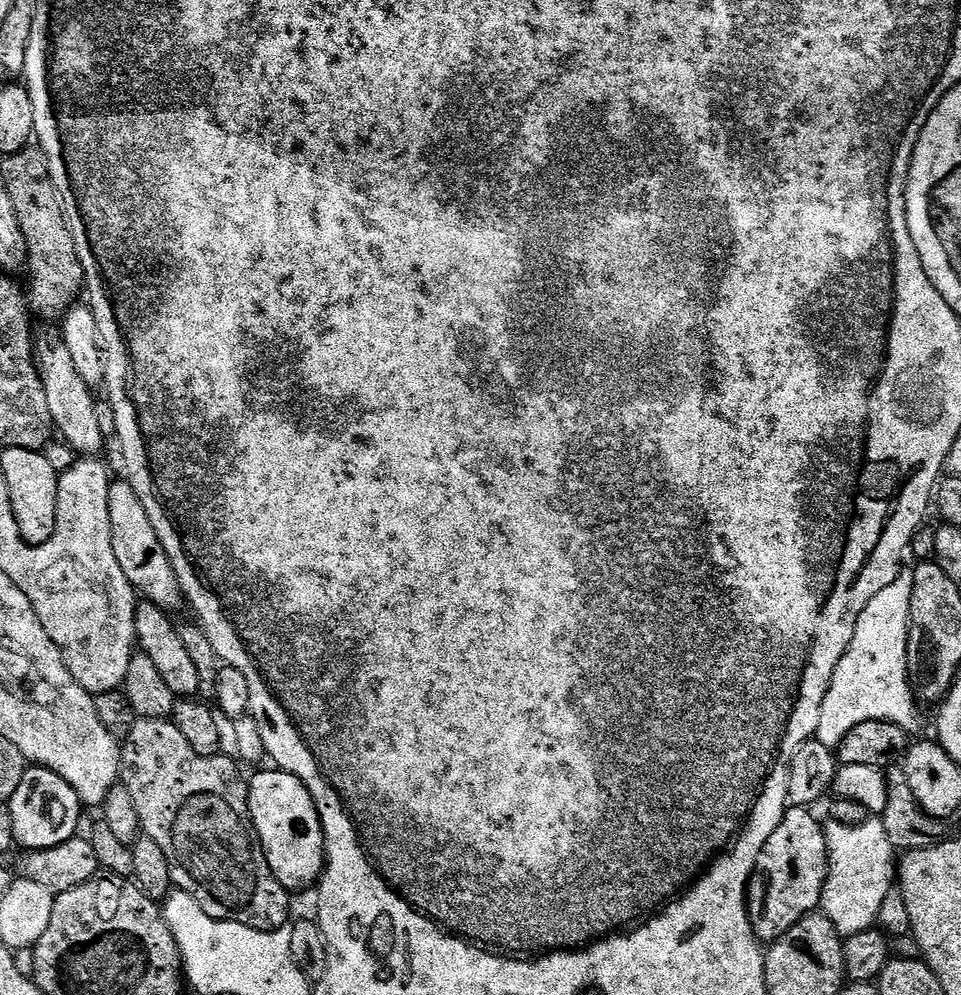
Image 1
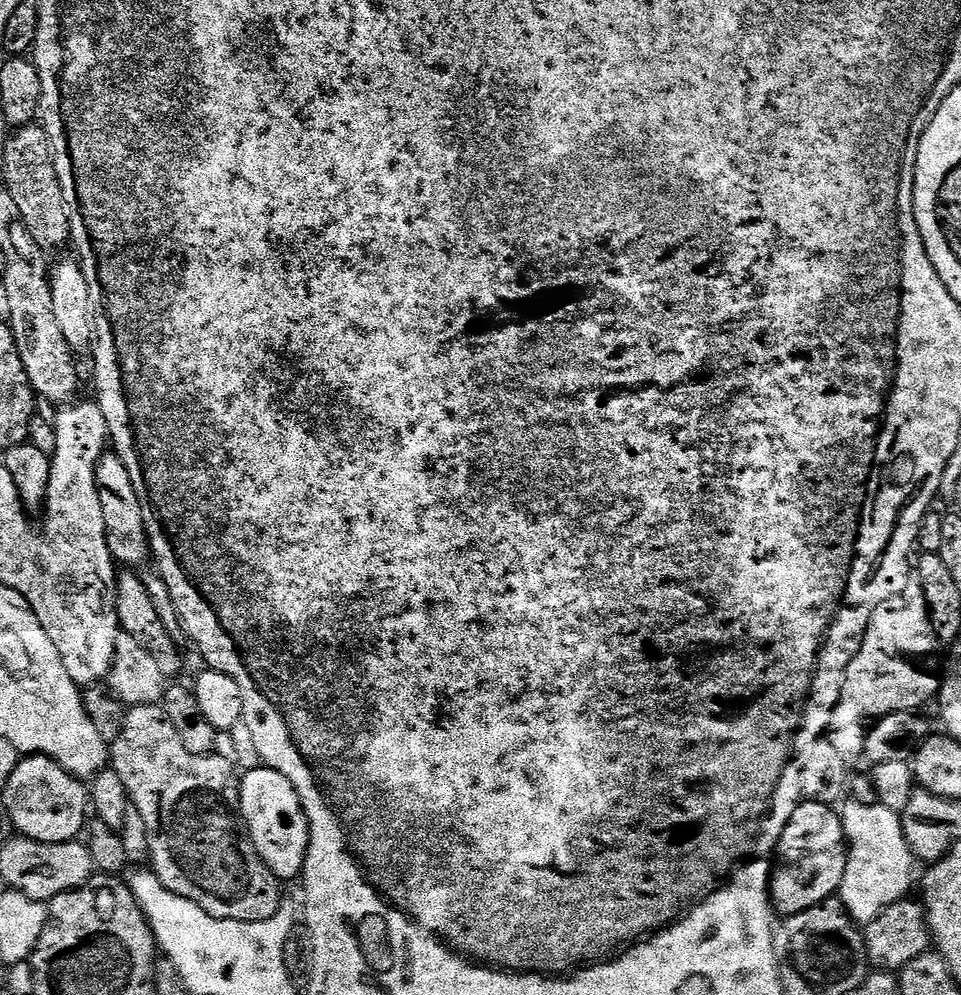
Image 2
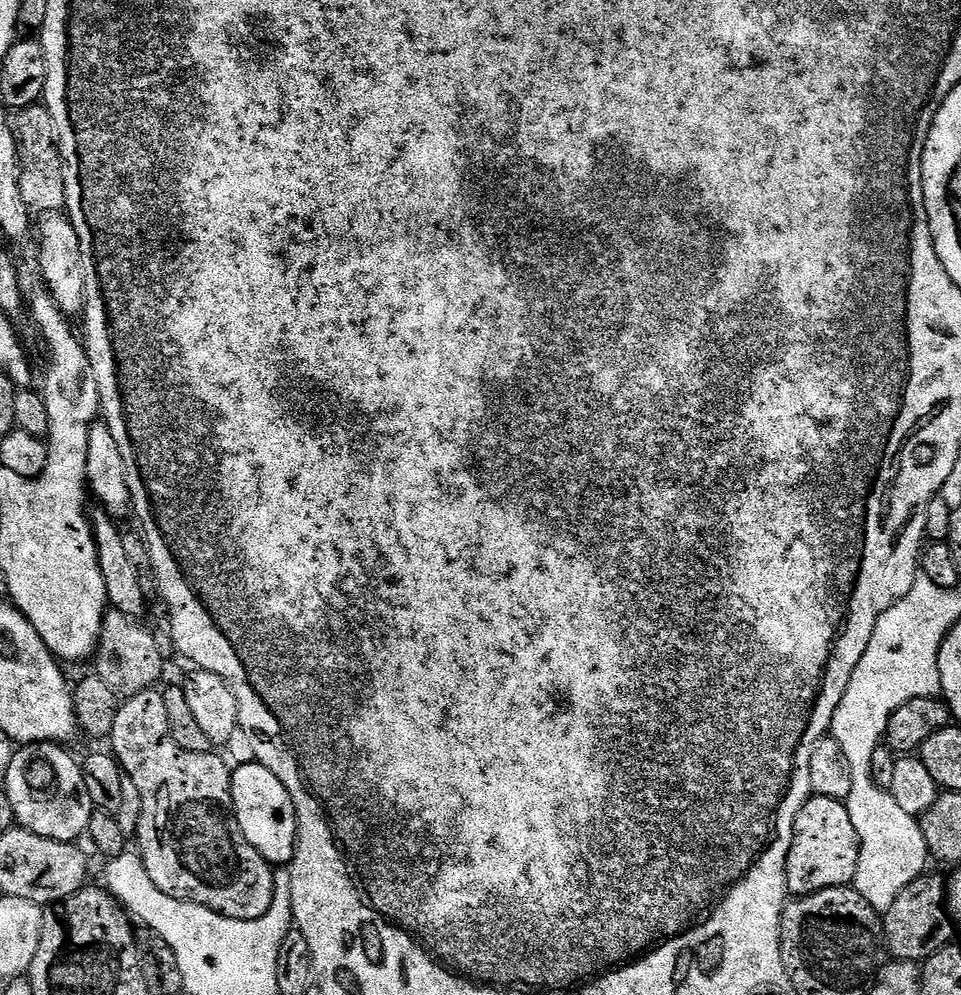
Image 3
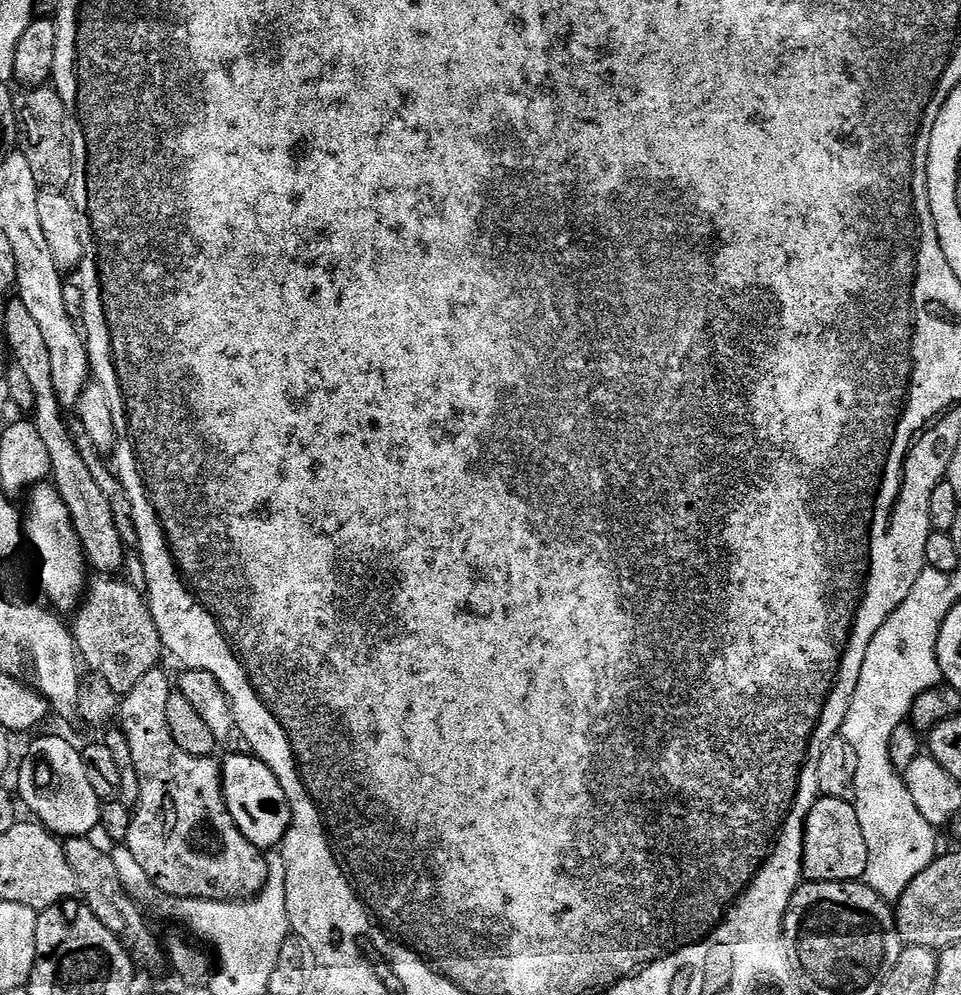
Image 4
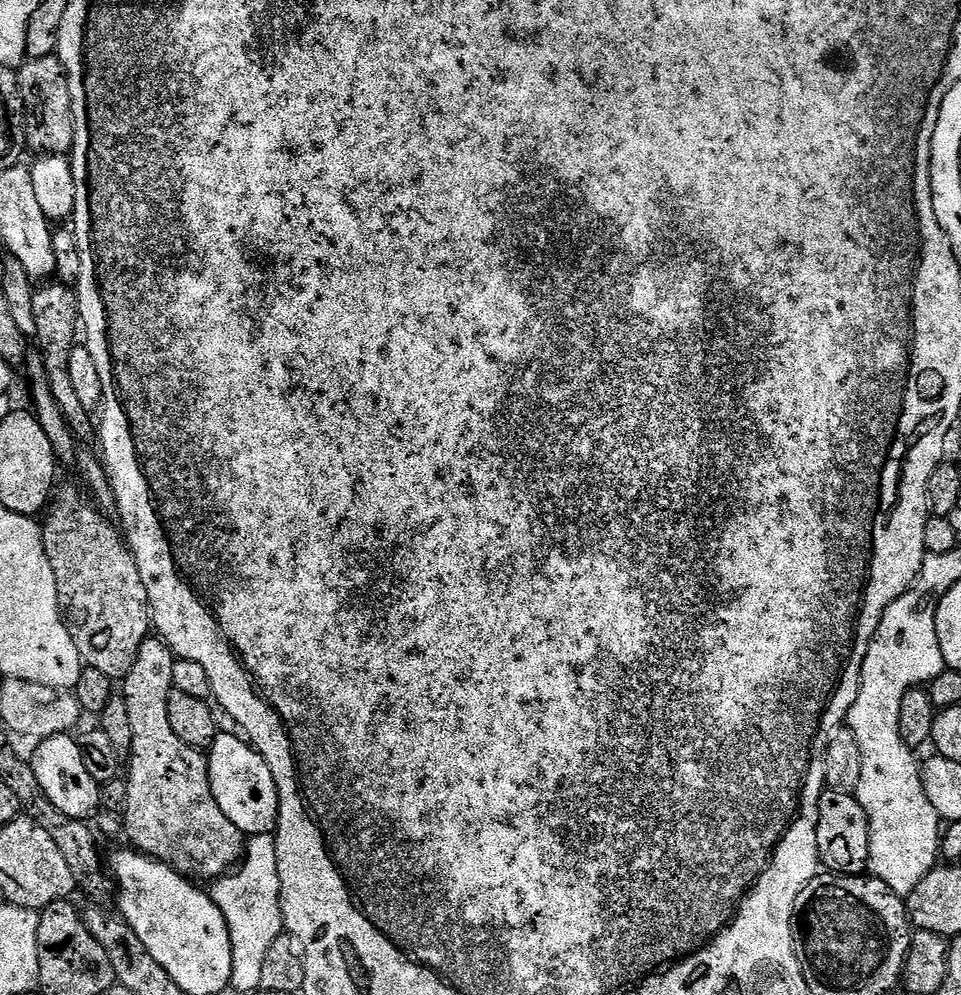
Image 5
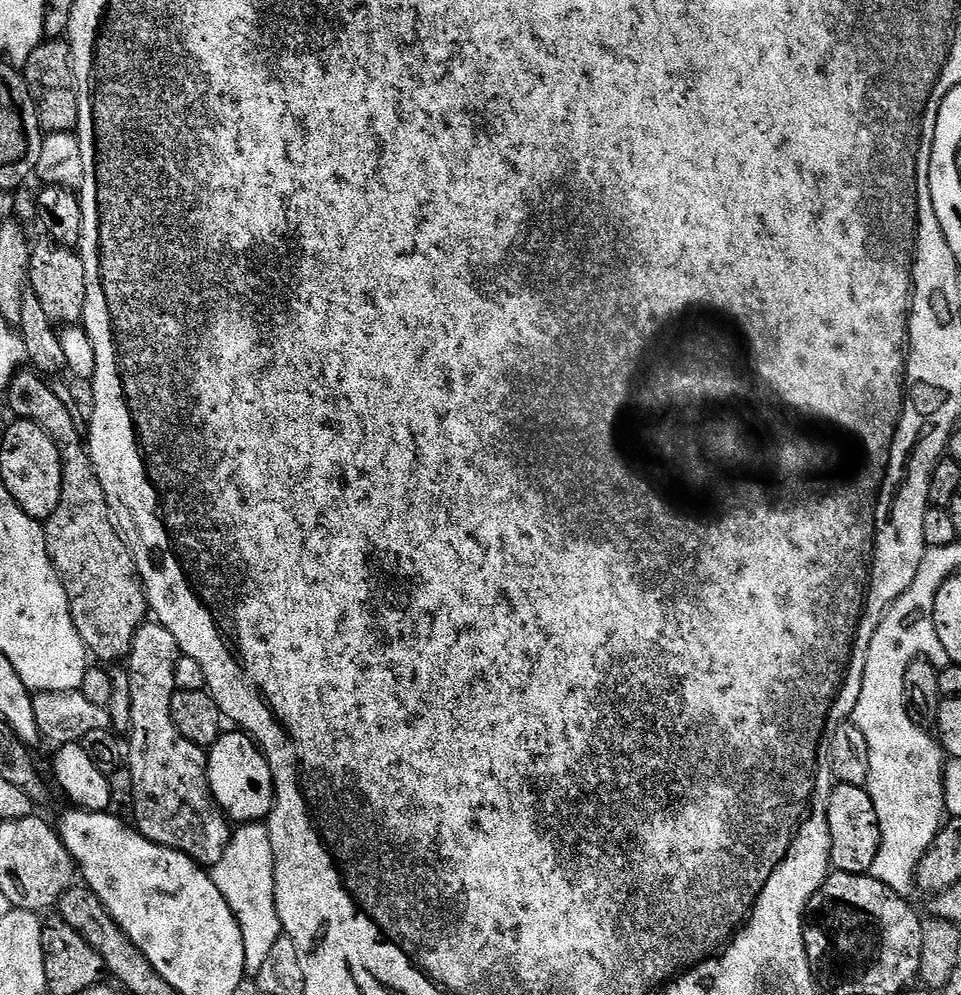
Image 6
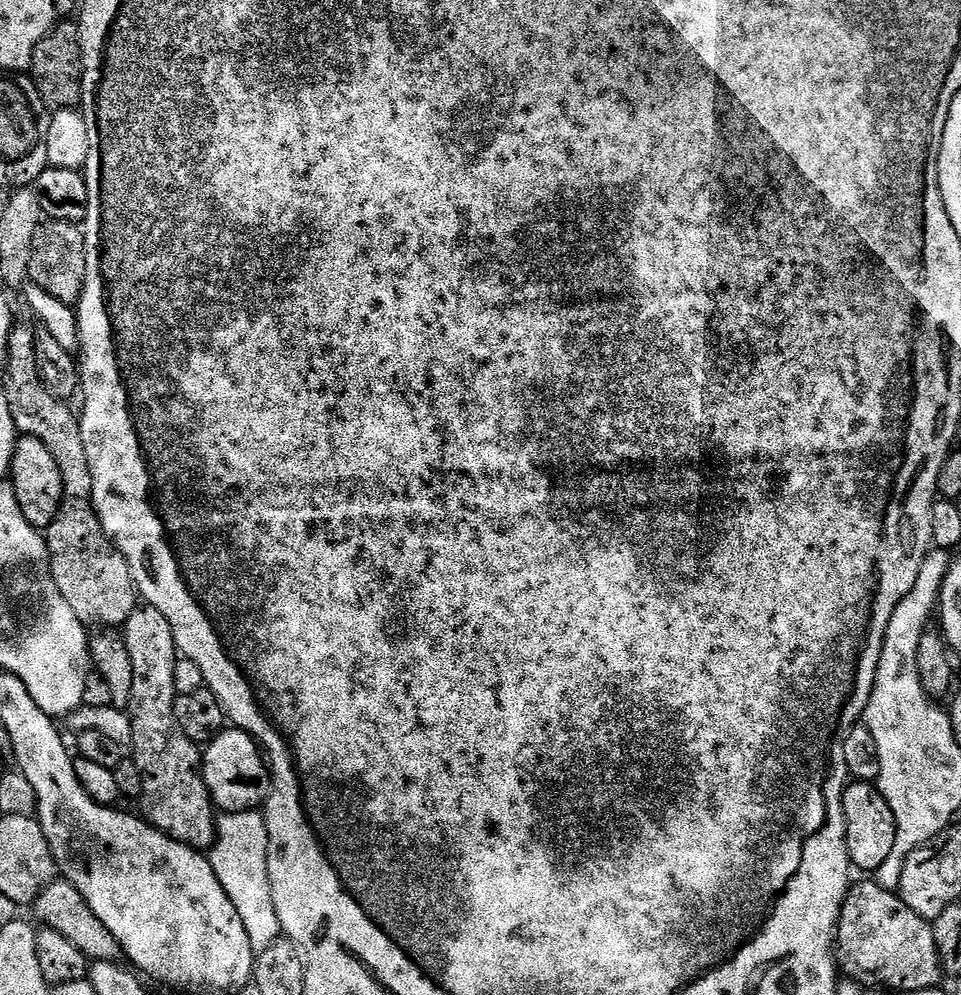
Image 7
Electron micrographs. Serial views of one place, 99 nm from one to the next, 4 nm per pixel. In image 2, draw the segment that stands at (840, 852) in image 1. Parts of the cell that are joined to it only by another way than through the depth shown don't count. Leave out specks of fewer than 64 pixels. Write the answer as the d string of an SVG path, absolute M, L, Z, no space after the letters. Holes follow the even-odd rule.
M848 802L842 808L842 819L844 821L844 834L848 846L848 865L846 874L840 883L838 898L846 906L852 919L861 926L867 926L882 914L884 908L888 908L894 902L905 899L909 895L908 887L912 884L912 864L914 857L906 838L900 835L900 818L897 813L891 812L886 805L860 805Z

